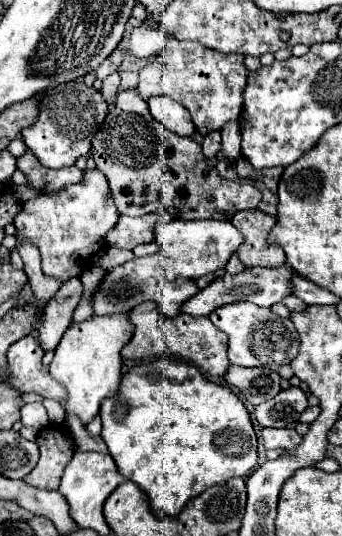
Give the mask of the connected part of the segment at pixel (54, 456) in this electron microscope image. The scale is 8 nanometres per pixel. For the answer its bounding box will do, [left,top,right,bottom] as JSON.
[24,424,74,490]

